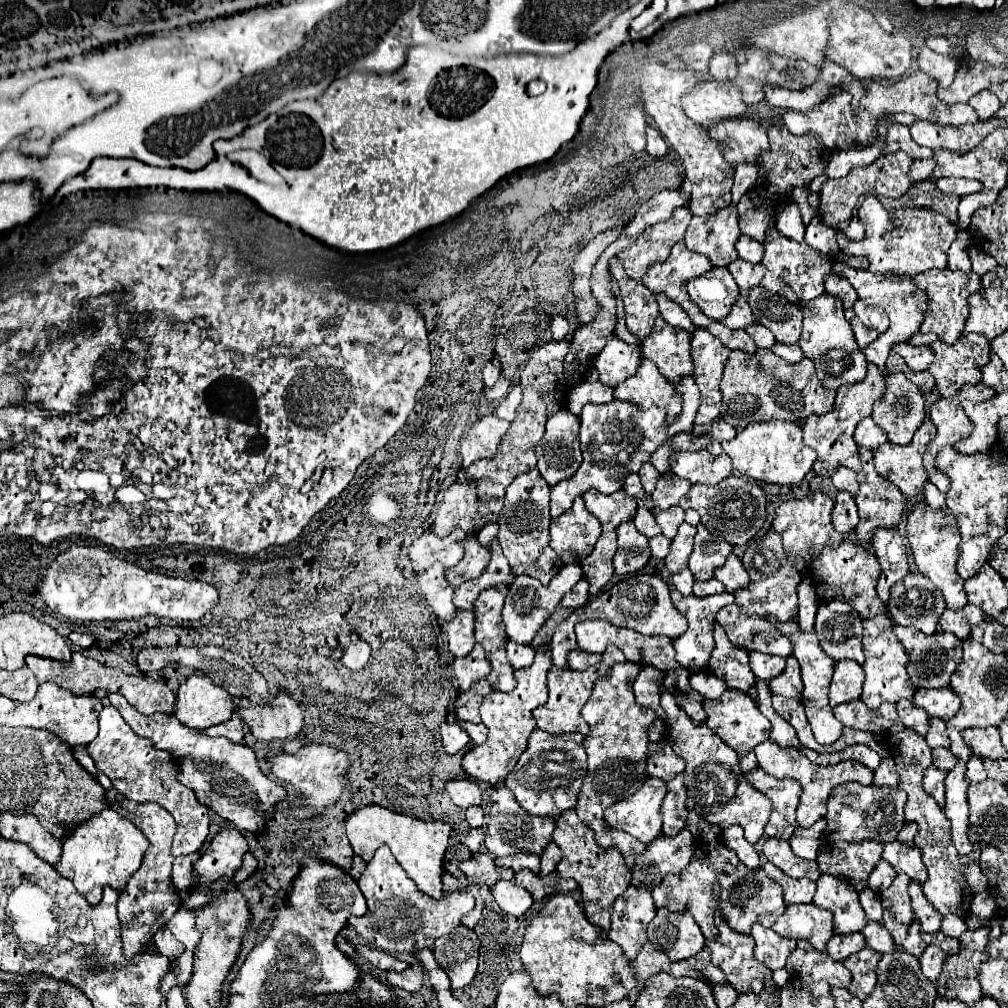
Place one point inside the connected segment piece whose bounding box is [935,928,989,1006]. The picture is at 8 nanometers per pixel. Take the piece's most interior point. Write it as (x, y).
(958, 979)

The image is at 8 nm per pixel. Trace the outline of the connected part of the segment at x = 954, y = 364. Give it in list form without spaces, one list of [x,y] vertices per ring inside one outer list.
[[[963,334],[951,346],[937,340],[931,348],[935,352],[935,360],[929,366],[929,372],[935,376],[935,386],[943,398],[951,398],[965,384],[977,384],[981,380],[981,368],[989,362],[991,354],[991,344],[985,334]]]

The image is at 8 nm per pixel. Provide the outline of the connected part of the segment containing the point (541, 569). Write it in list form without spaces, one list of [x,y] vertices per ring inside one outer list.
[[[533,468],[527,474],[517,476],[509,486],[505,494],[505,506],[499,512],[499,544],[503,548],[505,558],[509,560],[511,572],[525,572],[527,576],[533,576],[547,584],[553,574],[557,574],[563,566],[559,556],[549,546],[549,484],[539,476],[537,468]]]

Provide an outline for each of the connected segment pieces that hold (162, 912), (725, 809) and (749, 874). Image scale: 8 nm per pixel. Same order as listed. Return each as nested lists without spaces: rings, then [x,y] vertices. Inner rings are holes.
[[[125,800],[125,802],[117,804],[115,810],[123,812],[123,816],[127,816],[151,842],[145,852],[141,868],[137,870],[135,876],[129,878],[127,890],[121,892],[121,902],[117,904],[119,920],[121,920],[123,954],[125,954],[125,958],[133,958],[135,954],[139,954],[143,950],[143,946],[153,942],[153,934],[171,920],[171,916],[175,914],[175,910],[181,904],[179,892],[171,880],[171,866],[175,860],[171,854],[171,842],[175,836],[175,820],[165,808],[161,808],[153,802],[137,804],[137,802]]]
[[[661,692],[661,708],[665,710],[665,726],[667,734],[665,740],[671,744],[671,748],[687,762],[685,768],[685,788],[687,788],[687,808],[695,810],[697,814],[705,816],[711,824],[721,824],[721,828],[727,828],[731,824],[739,824],[745,830],[745,838],[755,844],[763,828],[769,820],[771,812],[771,800],[757,792],[743,776],[743,770],[739,768],[737,754],[703,722],[695,724],[693,718],[687,716],[687,712],[677,704],[671,692]]]
[[[721,840],[701,844],[689,866],[681,870],[679,874],[669,874],[661,884],[653,890],[653,902],[655,908],[667,908],[671,912],[689,912],[695,922],[699,924],[705,940],[717,938],[715,928],[715,912],[721,910],[723,920],[741,934],[751,932],[751,924],[759,922],[765,928],[771,928],[775,920],[783,914],[785,902],[783,902],[783,890],[777,882],[773,882],[763,868],[747,868],[733,850],[729,850]],[[719,882],[721,894],[719,898],[713,898],[713,884]]]

